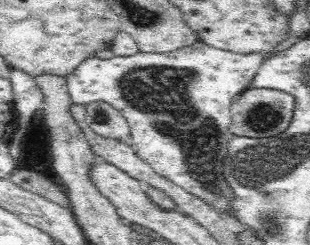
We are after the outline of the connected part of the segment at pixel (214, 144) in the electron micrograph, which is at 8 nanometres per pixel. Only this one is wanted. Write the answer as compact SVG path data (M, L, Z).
M197 40L192 45L185 45L185 47L179 47L175 51L169 51L167 53L144 53L137 51L135 55L127 55L127 57L116 56L113 59L98 59L90 58L83 61L82 65L72 74L69 75L66 80L66 92L70 101L70 104L86 108L92 104L106 104L112 106L121 116L128 122L131 135L131 148L137 158L147 162L149 167L161 177L169 179L174 185L186 190L188 193L196 195L204 200L207 204L211 205L216 211L224 211L230 191L226 186L226 178L223 176L222 161L226 156L227 144L229 139L228 125L232 120L232 114L230 111L231 105L244 91L247 91L252 82L255 80L260 66L264 61L264 53L259 51L251 51L251 53L232 53L228 50L216 49L207 43Z

